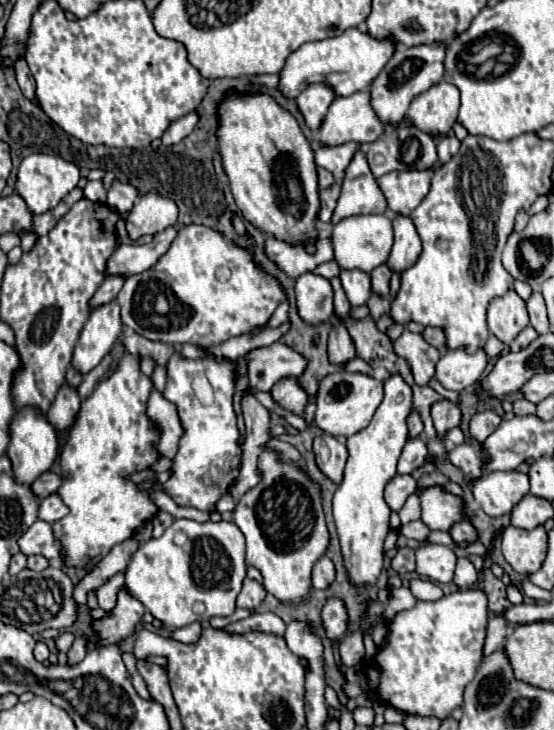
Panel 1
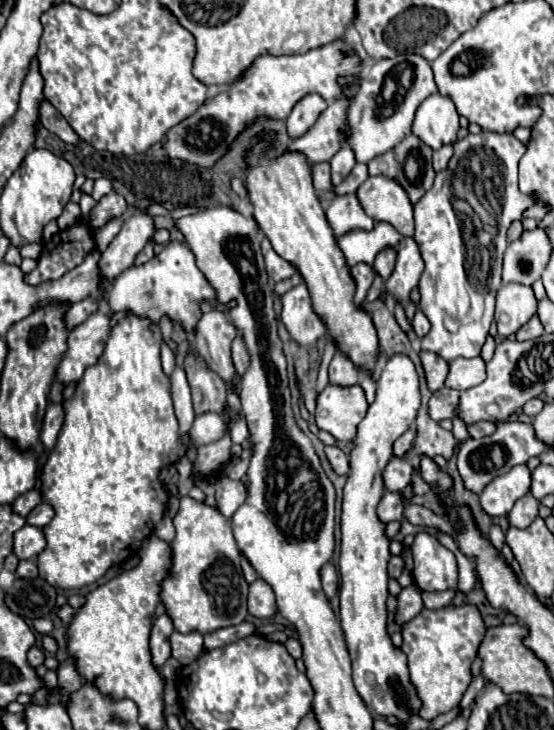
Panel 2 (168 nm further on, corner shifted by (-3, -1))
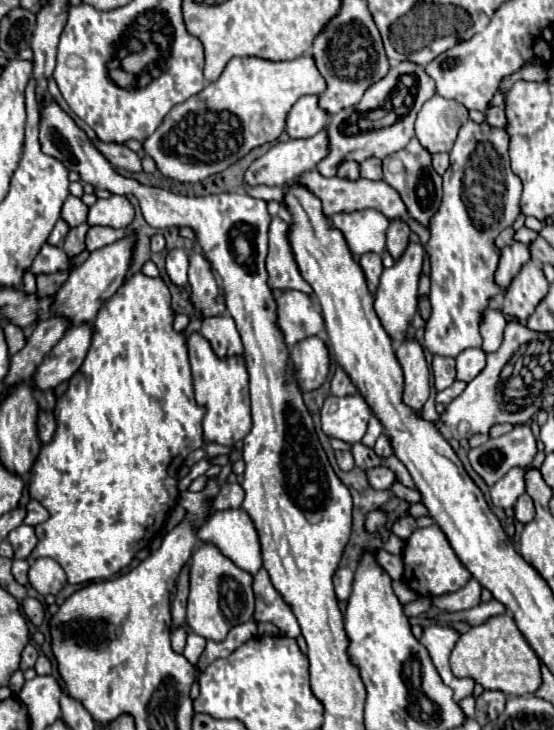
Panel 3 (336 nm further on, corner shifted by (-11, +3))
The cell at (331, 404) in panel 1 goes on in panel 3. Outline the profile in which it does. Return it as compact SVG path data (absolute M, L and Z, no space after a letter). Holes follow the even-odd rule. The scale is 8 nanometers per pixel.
M329 396L321 408L321 428L329 438L339 438L343 442L361 442L371 410L363 396Z

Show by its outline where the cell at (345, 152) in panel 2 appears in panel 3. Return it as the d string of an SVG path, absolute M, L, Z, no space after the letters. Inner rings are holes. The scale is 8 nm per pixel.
M343 162L337 170L337 176L339 178L345 178L345 180L359 180L359 164L357 162Z

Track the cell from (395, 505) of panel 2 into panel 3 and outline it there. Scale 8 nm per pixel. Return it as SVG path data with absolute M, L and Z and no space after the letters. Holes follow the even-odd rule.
M373 510L373 512L369 512L369 514L367 514L367 520L365 520L365 530L373 534L373 532L377 532L381 526L385 526L385 522L387 522L385 512L381 512L381 510Z

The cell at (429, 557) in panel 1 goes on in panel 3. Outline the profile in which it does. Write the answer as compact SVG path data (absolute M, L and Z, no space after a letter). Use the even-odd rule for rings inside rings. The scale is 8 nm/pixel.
M431 524L427 528L417 528L411 532L411 536L405 540L405 546L403 546L403 564L405 564L403 582L415 594L425 596L425 598L457 592L471 578L471 572L455 556L451 544L447 542L445 534L441 532L441 528L437 524Z

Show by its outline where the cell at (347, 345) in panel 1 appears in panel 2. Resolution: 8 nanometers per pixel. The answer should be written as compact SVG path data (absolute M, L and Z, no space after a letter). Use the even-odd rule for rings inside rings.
M337 348L329 364L329 382L339 384L339 386L351 386L359 382L359 376L361 376L359 366L355 366L353 360L341 348Z

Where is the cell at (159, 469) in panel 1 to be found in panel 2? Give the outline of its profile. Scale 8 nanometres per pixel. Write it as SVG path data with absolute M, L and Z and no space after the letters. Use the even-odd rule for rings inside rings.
M186 456L175 464L179 474L179 512L173 518L176 530L171 546L171 574L161 582L159 598L171 616L175 630L187 634L199 630L201 634L217 628L241 624L247 618L247 582L241 570L241 554L231 532L231 520L205 502L189 498L195 474Z

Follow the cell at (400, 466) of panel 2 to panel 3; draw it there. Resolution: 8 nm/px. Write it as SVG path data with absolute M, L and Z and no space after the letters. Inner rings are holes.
M377 466L377 468L367 470L367 480L369 480L371 488L385 490L385 488L389 488L395 482L395 474L389 468L385 468L385 466Z

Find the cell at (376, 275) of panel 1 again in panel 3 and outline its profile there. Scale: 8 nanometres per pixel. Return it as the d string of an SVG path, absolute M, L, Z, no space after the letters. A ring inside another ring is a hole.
M391 220L389 224L389 230L387 230L387 250L391 252L391 256L397 260L403 250L407 248L409 244L409 234L411 234L411 228L407 224L407 220Z

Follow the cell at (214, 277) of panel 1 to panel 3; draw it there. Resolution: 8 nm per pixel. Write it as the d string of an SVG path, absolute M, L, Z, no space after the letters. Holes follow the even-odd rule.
M169 250L165 258L165 268L169 272L169 278L173 284L179 288L187 284L187 268L189 268L189 258L185 250Z

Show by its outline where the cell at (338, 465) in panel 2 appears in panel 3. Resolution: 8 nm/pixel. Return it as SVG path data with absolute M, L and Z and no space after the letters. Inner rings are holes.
M337 450L337 452L335 452L335 458L337 458L337 466L339 466L341 470L353 470L353 468L355 468L355 462L353 462L351 452L341 452L341 450Z

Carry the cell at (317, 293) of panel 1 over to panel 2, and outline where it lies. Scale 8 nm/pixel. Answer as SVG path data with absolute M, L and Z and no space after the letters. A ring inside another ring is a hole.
M305 282L285 292L285 296L281 296L281 302L281 320L295 342L309 346L327 334L323 318L311 308L311 296Z

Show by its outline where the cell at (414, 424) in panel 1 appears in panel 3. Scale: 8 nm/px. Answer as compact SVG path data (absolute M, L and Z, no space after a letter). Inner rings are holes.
M381 434L381 436L377 438L377 444L375 444L373 450L375 450L377 456L391 456L391 454L393 454L393 448L391 448L389 438L387 438L385 434Z

